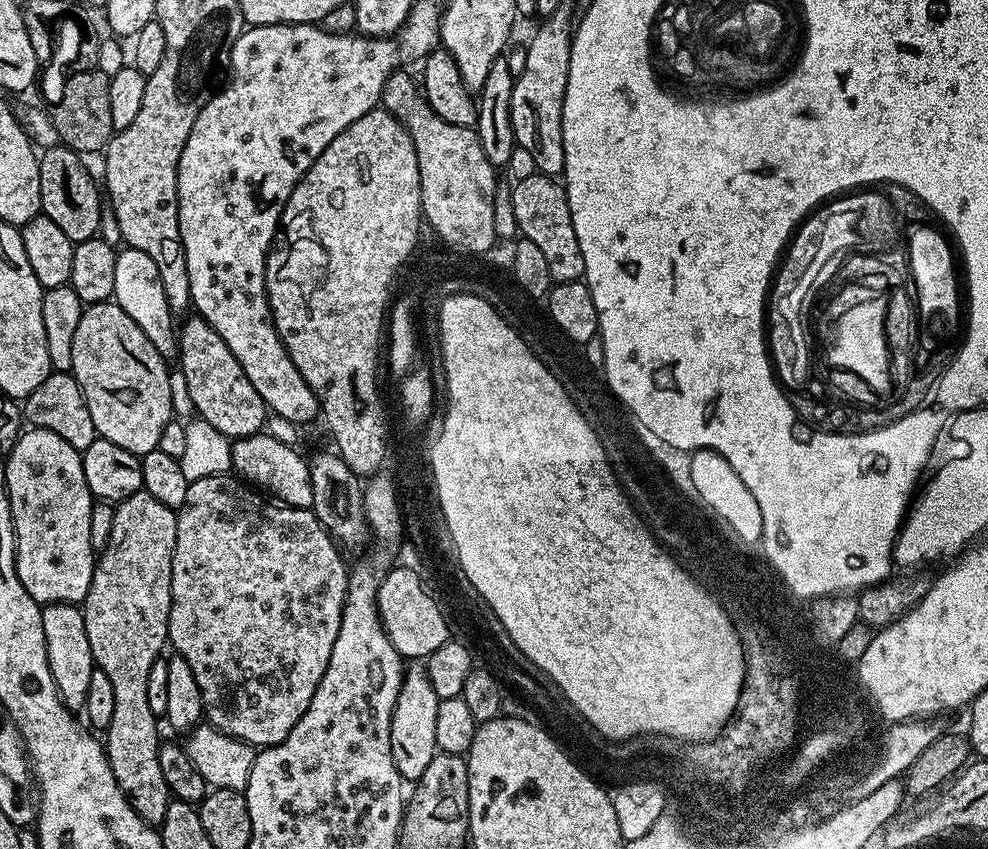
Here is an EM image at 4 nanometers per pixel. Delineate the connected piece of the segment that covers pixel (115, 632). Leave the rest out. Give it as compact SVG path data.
M143 490L130 494L124 500L119 501L115 505L115 510L114 527L110 530L110 542L99 553L98 559L95 561L92 570L92 585L86 594L86 598L82 601L82 611L84 621L86 622L86 638L90 638L90 650L92 651L95 667L103 670L106 678L110 678L110 684L114 686L114 718L110 718L110 726L106 730L106 736L108 736L108 740L106 739L106 751L108 761L110 762L110 770L114 774L122 794L126 794L132 809L148 824L159 826L166 818L170 793L159 761L162 736L160 736L159 726L156 725L159 724L158 717L154 714L154 710L150 710L149 683L150 666L154 666L154 662L161 659L163 652L160 651L166 648L168 644L168 619L170 618L170 606L172 605L172 559L174 558L174 546L176 545L177 513L173 509L162 506L162 502L158 502L158 498L154 498L150 493Z

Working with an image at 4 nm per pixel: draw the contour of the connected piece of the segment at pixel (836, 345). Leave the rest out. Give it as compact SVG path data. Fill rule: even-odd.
M852 288L835 293L831 299L828 312L832 315L832 341L828 344L827 363L858 374L878 394L893 391L892 366L888 362L888 343L884 337L887 295L875 288Z

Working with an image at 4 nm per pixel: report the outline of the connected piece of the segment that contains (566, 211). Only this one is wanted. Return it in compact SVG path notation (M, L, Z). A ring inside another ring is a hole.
M537 174L515 181L511 189L519 235L542 250L552 281L561 284L583 280L582 246L578 246L578 234L574 234L574 218L570 214L570 202L563 183L551 176Z

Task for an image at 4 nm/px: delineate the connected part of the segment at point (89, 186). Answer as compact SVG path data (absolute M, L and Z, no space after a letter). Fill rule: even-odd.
M67 146L59 147L52 148L40 156L40 211L66 233L66 238L70 238L73 245L78 245L83 240L93 239L99 233L96 231L100 228L102 188L97 177L95 180L88 173L88 168L84 165L85 157L81 153Z

